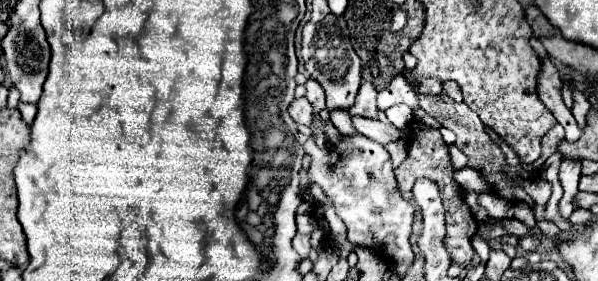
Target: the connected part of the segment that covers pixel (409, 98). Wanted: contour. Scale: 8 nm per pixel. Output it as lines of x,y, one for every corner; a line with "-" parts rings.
397,74
393,80
391,80
391,86
387,86
385,90
379,92
377,96
377,104
381,110
387,110
389,106
395,106
395,104
407,104
409,108
417,108
417,94
411,90
409,82
405,80
403,74

